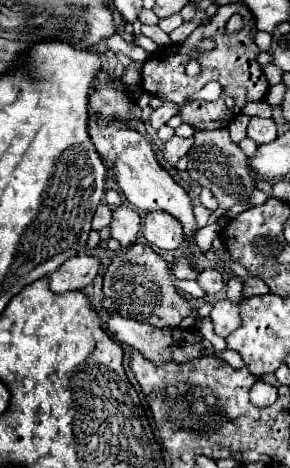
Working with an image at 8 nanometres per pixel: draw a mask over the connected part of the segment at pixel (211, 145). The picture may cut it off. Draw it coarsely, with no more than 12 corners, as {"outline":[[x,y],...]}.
{"outline":[[226,128],[196,130],[190,180],[212,190],[218,210],[254,190],[244,152]]}

